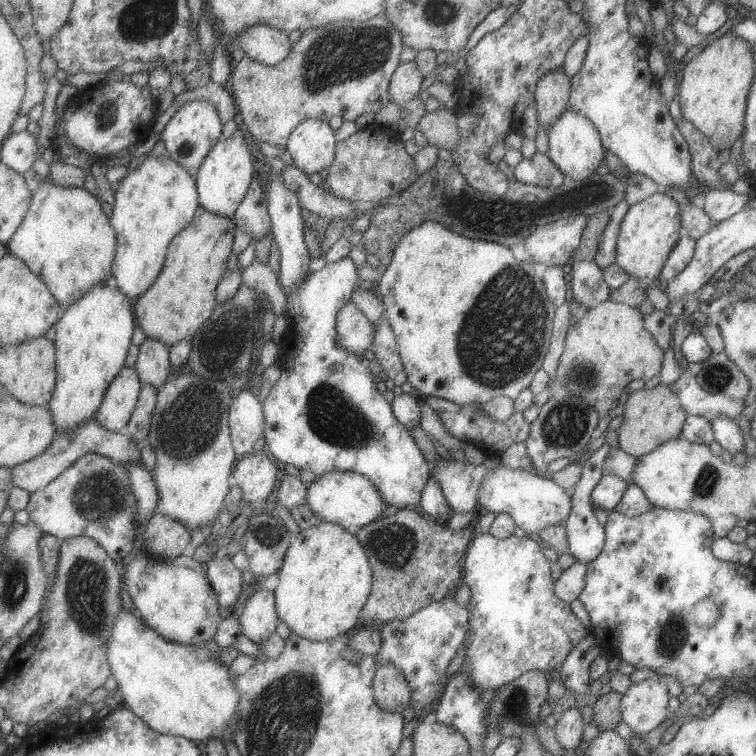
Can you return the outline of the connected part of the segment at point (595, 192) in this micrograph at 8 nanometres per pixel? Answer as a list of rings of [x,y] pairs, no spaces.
[[[445,148],[437,149],[435,164],[420,174],[409,188],[377,203],[371,209],[369,226],[361,233],[361,244],[365,253],[373,254],[382,269],[391,262],[391,257],[399,238],[421,222],[438,222],[455,234],[500,244],[511,248],[522,244],[533,230],[549,222],[565,217],[584,216],[587,219],[597,212],[610,212],[625,199],[626,178],[611,173],[600,175],[591,173],[585,180],[576,181],[564,177],[561,186],[541,188],[526,185],[515,180],[511,167],[502,159],[496,167],[507,178],[507,192],[503,196],[488,195],[472,189],[455,166],[453,155]]]

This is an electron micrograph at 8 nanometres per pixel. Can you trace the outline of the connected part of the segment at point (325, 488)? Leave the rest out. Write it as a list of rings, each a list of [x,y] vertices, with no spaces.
[[[331,470],[319,478],[315,477],[315,480],[305,490],[305,504],[313,514],[319,516],[321,521],[338,524],[341,528],[350,531],[378,519],[386,507],[379,492],[375,490],[375,486],[369,482],[367,477],[341,470]]]

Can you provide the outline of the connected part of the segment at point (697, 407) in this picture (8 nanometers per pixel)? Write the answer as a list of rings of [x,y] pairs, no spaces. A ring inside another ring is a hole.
[[[685,372],[670,386],[677,402],[687,415],[699,415],[707,420],[717,416],[737,420],[737,416],[745,406],[743,400],[733,400],[731,396],[705,392],[697,384],[696,377],[687,376]]]

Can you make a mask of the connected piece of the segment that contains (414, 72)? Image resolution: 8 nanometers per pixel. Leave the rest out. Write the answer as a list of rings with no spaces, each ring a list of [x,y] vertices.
[[[413,59],[405,63],[400,62],[388,84],[390,100],[396,105],[411,100],[423,89],[422,81],[423,76],[419,73]]]

